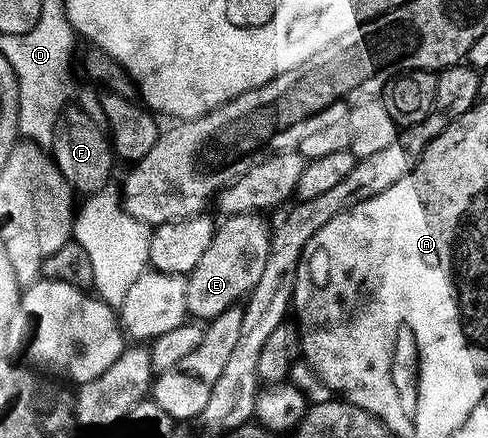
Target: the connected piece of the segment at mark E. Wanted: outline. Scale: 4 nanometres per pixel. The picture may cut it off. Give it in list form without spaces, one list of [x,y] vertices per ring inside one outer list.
[[[233,213],[222,218],[218,222],[213,239],[197,262],[197,267],[186,274],[187,290],[185,291],[185,303],[187,312],[196,322],[210,323],[215,317],[225,311],[236,308],[257,287],[257,279],[265,272],[265,259],[269,259],[269,247],[271,246],[272,226],[267,226],[266,216],[258,213]]]

